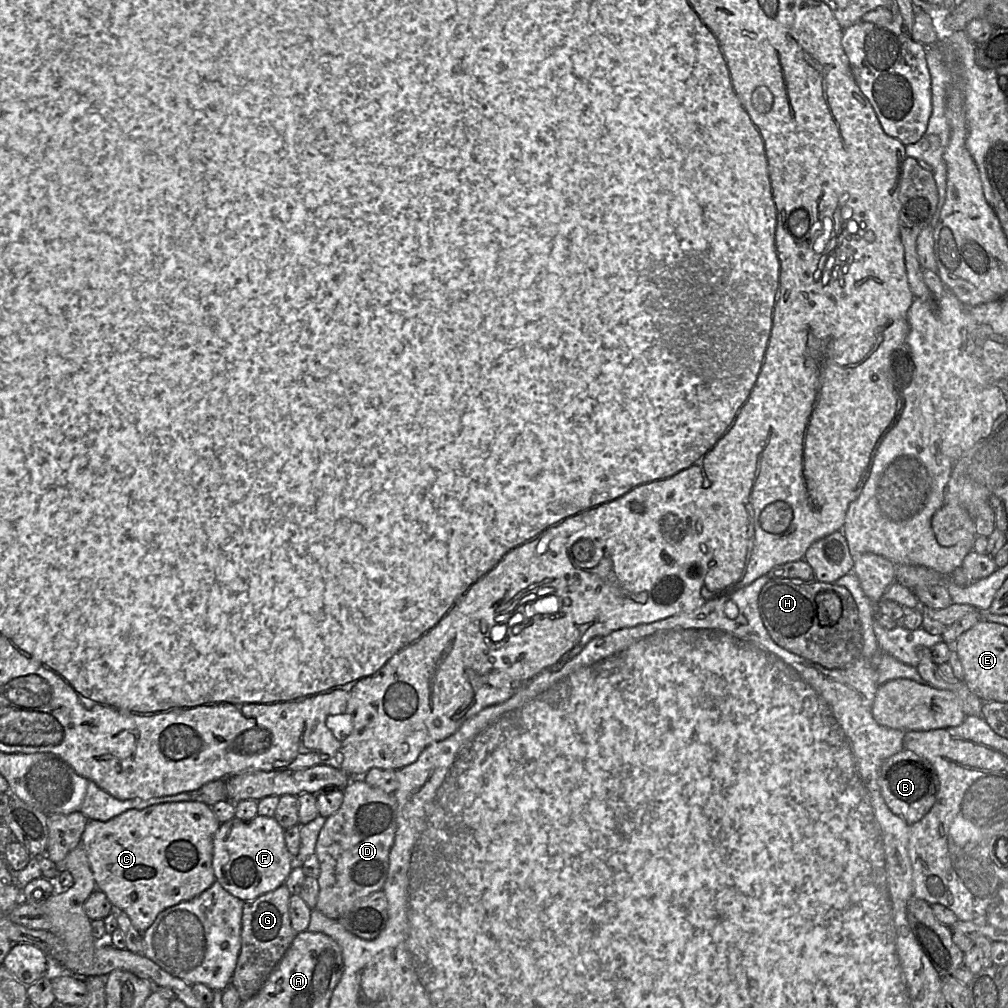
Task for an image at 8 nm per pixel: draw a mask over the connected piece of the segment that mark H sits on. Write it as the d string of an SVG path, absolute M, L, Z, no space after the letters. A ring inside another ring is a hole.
M769 579L759 593L758 608L762 622L772 640L793 654L827 669L846 668L862 657L863 637L858 608L850 591L843 586L817 580ZM826 591L837 594L842 604L841 617L834 625L830 626L822 626L817 615L817 595Z

